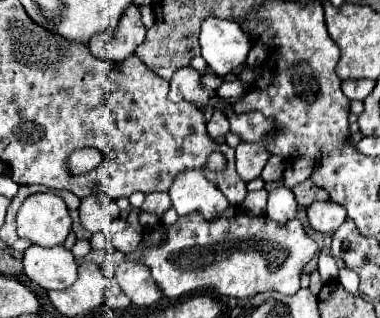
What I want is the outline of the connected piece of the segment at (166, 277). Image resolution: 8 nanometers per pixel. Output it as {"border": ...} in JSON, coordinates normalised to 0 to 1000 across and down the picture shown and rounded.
{"border":[[[600,648],[595,673],[584,673],[584,686],[563,686],[563,698],[542,698],[532,673],[474,679],[458,704],[437,711],[437,761],[426,761],[424,774],[379,780],[374,805],[358,811],[358,824],[395,843],[405,887],[442,937],[468,937],[521,906],[563,912],[574,925],[616,937],[658,937],[679,918],[716,918],[716,912],[737,925],[779,925],[789,912],[795,843],[816,824],[816,811],[832,792],[837,792],[832,761],[800,730],[784,686],[753,698],[747,711],[732,711],[726,698],[711,698],[700,673],[668,686],[647,673],[637,648]]]}

